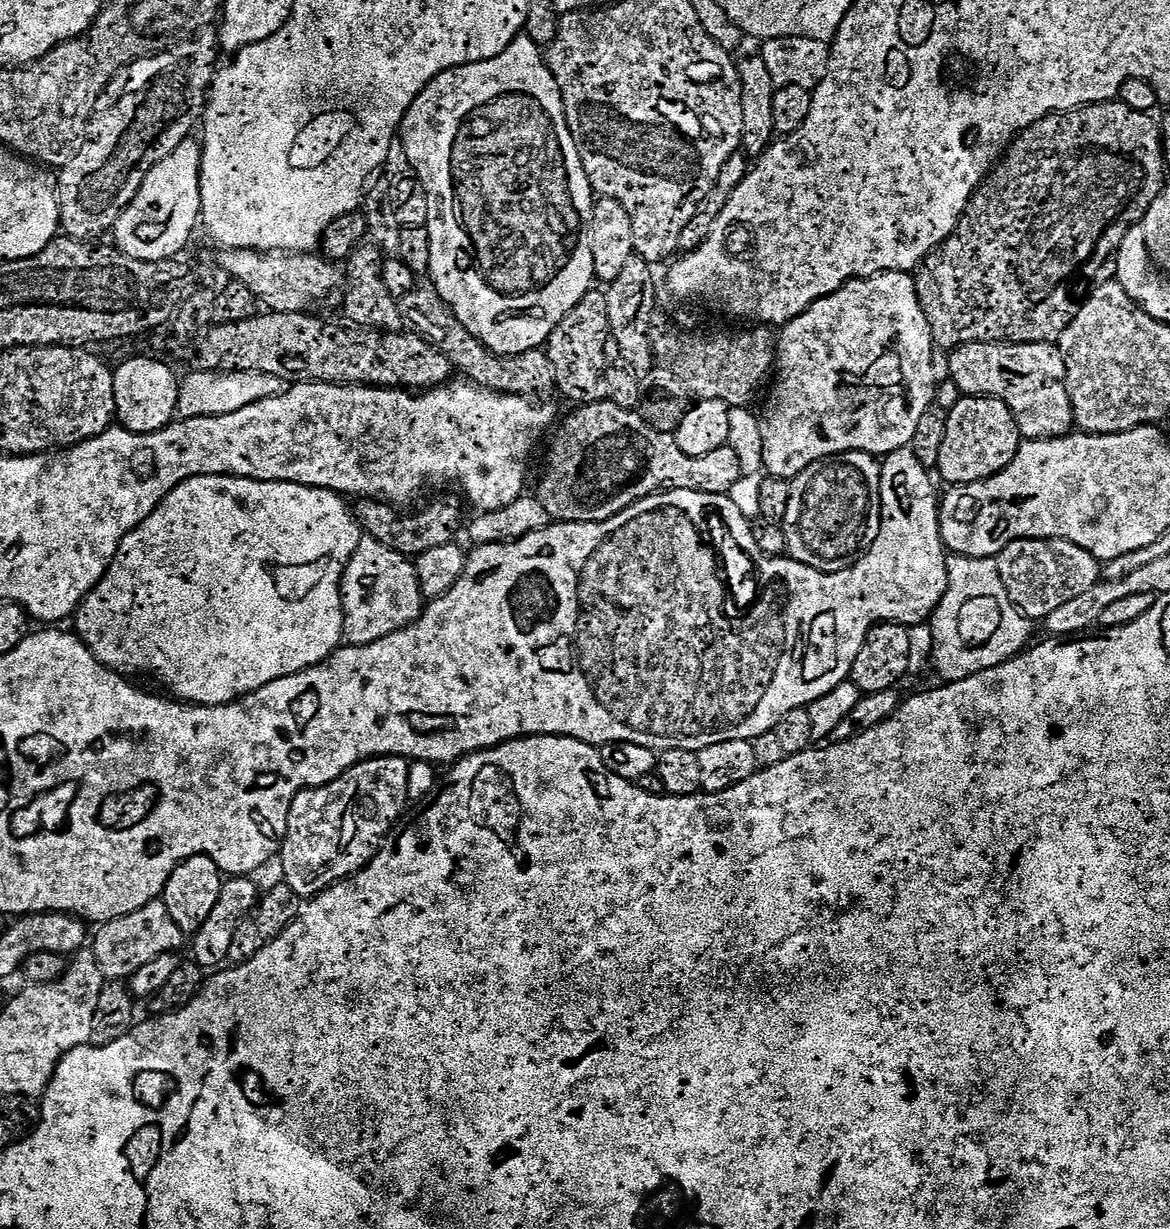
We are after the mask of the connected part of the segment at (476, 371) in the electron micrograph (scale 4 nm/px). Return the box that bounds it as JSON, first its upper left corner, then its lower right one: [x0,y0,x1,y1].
[398,290,556,398]

